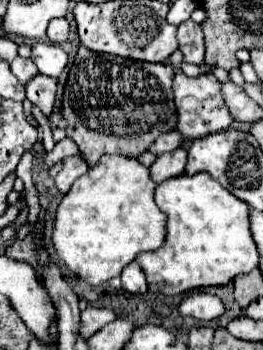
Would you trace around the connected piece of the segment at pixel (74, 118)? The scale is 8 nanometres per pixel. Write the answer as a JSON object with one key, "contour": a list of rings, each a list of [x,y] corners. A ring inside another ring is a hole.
{"contour":[[[80,47],[76,61],[70,69],[66,87],[64,87],[64,109],[62,115],[68,121],[66,135],[76,141],[80,155],[84,161],[92,167],[98,163],[98,159],[106,153],[118,153],[118,155],[132,155],[140,157],[144,151],[148,151],[150,143],[158,139],[158,135],[176,129],[178,115],[174,107],[174,93],[172,93],[172,79],[174,69],[170,63],[146,63],[146,61],[132,61],[108,53],[94,53],[86,47]]]}

